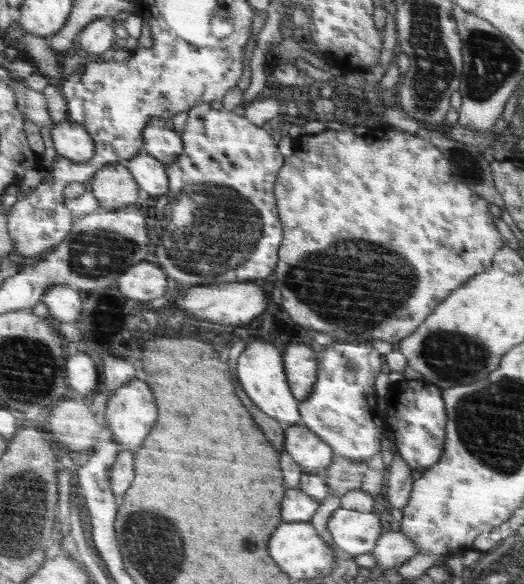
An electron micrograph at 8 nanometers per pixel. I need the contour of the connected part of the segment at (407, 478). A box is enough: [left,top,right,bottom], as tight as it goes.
[388,447,414,509]

